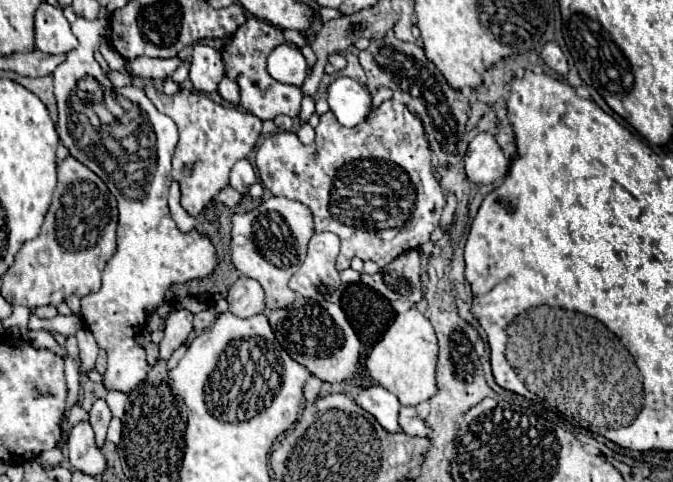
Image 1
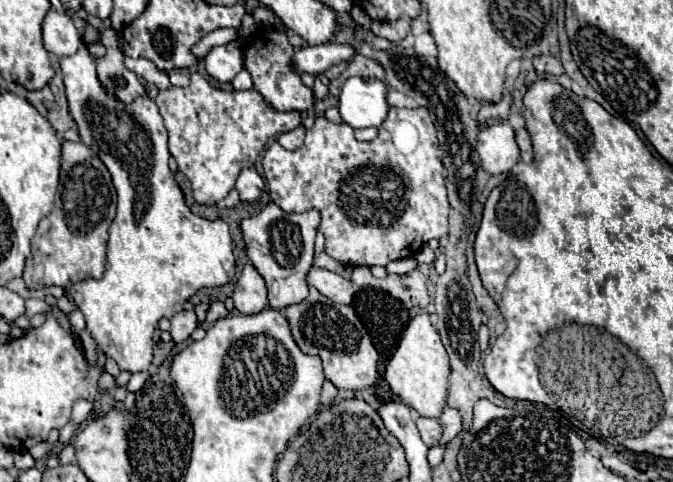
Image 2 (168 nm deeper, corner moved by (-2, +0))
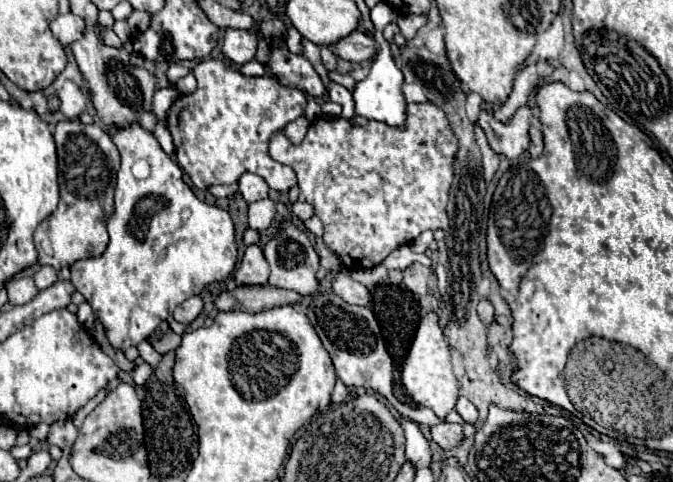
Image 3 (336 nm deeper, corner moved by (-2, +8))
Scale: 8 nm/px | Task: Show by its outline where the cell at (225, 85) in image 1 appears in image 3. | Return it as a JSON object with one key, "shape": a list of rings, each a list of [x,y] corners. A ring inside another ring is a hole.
{"shape":[[[248,61],[248,63],[244,63],[240,71],[242,71],[244,75],[248,75],[248,77],[260,77],[260,75],[266,73],[266,71],[264,71],[264,65],[258,63],[258,61]]]}

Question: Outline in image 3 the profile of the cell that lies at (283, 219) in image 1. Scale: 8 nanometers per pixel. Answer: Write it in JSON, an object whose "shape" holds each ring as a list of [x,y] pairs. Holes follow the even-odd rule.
{"shape":[[[290,221],[284,223],[280,235],[274,237],[272,241],[268,241],[268,245],[264,247],[264,255],[266,255],[266,261],[272,271],[270,279],[268,279],[270,285],[282,287],[282,289],[292,289],[292,291],[298,291],[300,295],[312,295],[318,291],[320,281],[316,279],[316,273],[320,267],[320,259],[304,229],[296,227]]]}

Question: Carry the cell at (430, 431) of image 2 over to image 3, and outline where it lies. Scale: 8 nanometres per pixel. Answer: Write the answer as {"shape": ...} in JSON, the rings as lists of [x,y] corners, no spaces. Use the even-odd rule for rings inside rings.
{"shape":[[[440,423],[432,427],[432,439],[446,451],[446,449],[454,449],[462,443],[464,433],[462,433],[462,425],[456,423]]]}

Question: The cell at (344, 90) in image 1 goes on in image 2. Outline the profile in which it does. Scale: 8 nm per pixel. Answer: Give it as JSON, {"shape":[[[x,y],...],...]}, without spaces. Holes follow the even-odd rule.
{"shape":[[[348,77],[338,95],[342,121],[354,129],[380,127],[388,113],[386,85],[378,79]]]}

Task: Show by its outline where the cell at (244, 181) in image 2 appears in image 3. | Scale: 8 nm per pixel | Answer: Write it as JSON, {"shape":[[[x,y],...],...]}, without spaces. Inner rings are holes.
{"shape":[[[244,173],[240,177],[238,185],[240,185],[240,193],[242,193],[246,203],[254,203],[254,201],[260,201],[260,199],[268,197],[266,181],[262,177],[254,175],[254,173]]]}

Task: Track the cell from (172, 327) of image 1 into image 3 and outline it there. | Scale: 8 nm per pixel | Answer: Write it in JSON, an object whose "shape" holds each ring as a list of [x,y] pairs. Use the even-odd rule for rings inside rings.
{"shape":[[[194,295],[194,297],[186,299],[182,305],[178,305],[178,307],[174,309],[174,319],[180,321],[180,323],[192,323],[192,321],[200,315],[202,307],[204,307],[202,299],[200,299],[198,295]]]}

